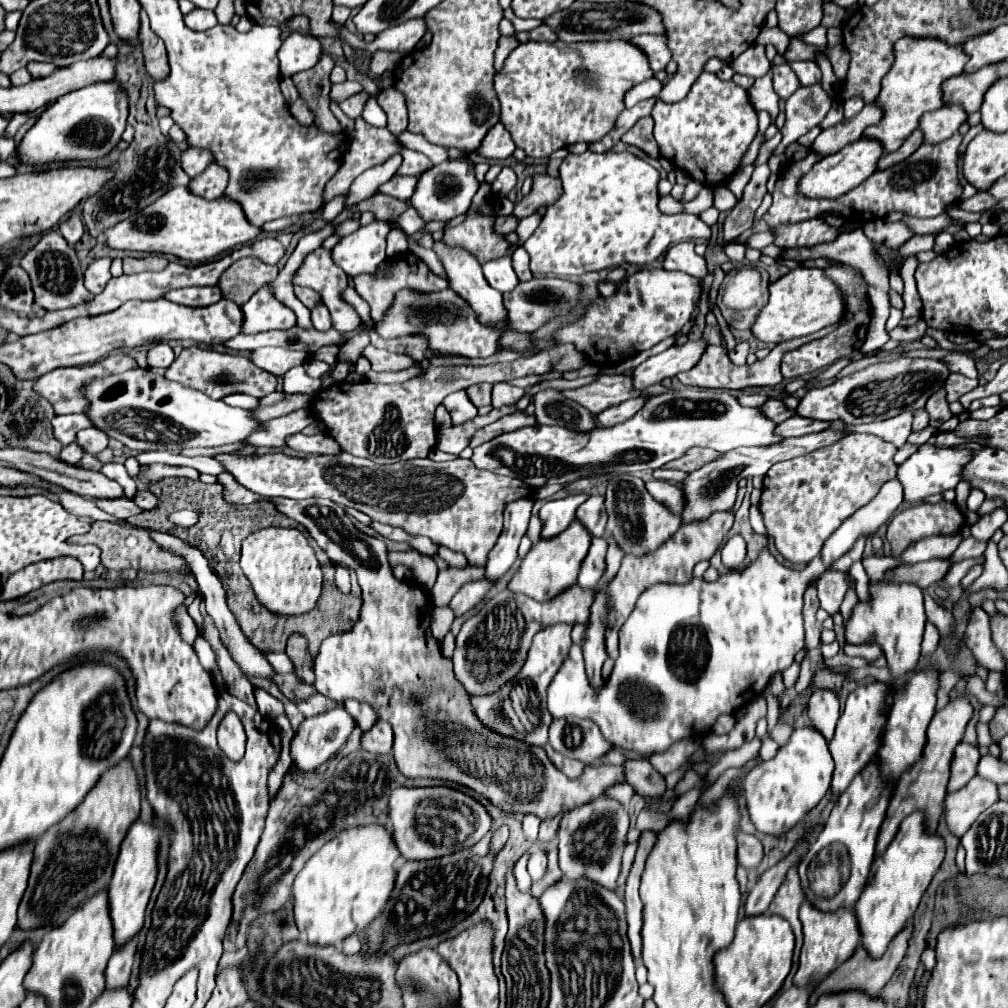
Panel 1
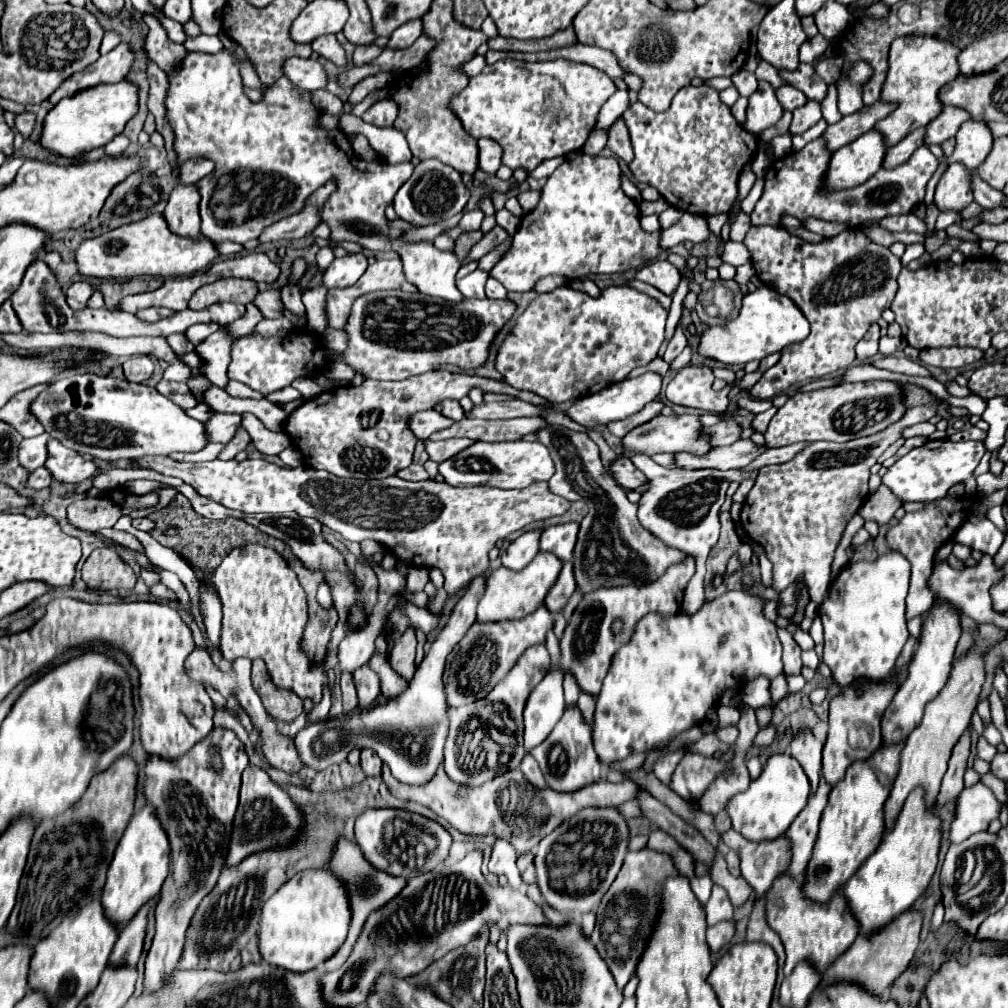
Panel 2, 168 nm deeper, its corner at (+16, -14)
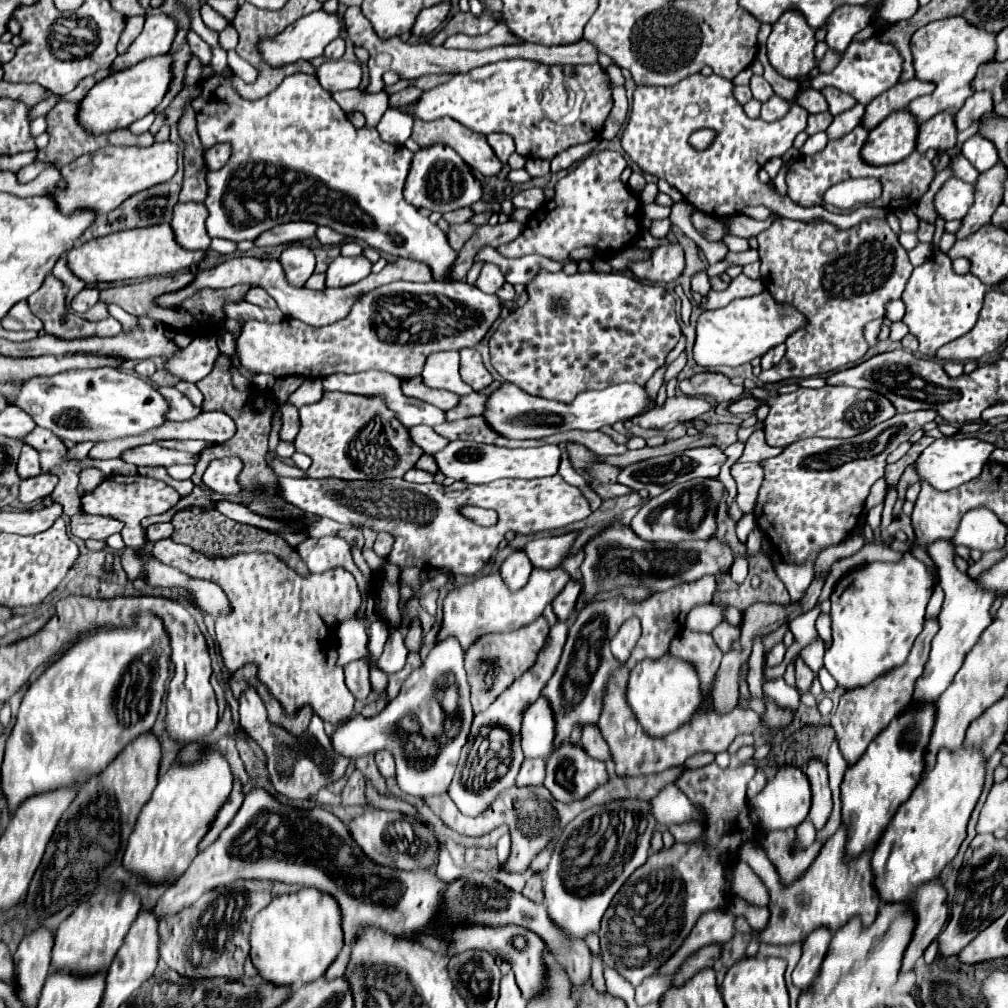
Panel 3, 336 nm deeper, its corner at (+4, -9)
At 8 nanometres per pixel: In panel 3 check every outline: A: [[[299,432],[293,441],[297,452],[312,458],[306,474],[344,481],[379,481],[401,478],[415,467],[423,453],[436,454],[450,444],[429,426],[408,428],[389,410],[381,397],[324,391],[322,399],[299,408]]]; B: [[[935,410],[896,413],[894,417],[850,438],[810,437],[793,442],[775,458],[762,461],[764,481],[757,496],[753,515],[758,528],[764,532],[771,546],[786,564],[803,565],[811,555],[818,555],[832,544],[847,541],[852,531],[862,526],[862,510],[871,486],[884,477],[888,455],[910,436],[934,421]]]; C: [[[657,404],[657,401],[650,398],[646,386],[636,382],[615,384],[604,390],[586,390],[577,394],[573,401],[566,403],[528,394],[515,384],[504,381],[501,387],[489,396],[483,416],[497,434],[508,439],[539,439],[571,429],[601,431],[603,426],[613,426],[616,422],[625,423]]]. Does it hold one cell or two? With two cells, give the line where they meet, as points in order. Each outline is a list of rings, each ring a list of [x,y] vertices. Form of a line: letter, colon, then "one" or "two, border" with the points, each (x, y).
A: two, border (409, 429), (408, 436), (423, 452)
B: one
C: one

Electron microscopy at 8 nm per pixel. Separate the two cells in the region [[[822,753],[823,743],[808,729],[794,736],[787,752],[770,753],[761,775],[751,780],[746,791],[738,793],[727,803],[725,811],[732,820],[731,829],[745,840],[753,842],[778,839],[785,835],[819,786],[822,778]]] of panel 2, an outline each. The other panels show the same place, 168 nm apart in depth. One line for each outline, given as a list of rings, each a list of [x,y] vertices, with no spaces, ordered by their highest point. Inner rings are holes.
[[[804,729],[794,736],[788,752],[804,770],[810,783],[811,794],[815,794],[822,778],[823,743],[816,739],[811,730]]]
[[[770,753],[761,775],[751,780],[746,791],[738,793],[727,803],[725,811],[734,831],[748,841],[778,839],[785,835],[796,816],[806,807],[811,797],[810,783],[796,759],[789,755]]]

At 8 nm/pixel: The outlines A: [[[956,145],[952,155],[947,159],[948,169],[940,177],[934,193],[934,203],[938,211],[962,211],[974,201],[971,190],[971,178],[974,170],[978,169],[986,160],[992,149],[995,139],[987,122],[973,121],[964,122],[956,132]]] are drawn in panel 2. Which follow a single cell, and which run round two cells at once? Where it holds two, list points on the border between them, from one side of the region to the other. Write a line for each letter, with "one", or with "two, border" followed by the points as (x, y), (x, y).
A: two, border (948, 164), (951, 162), (960, 163), (968, 171), (973, 172)

